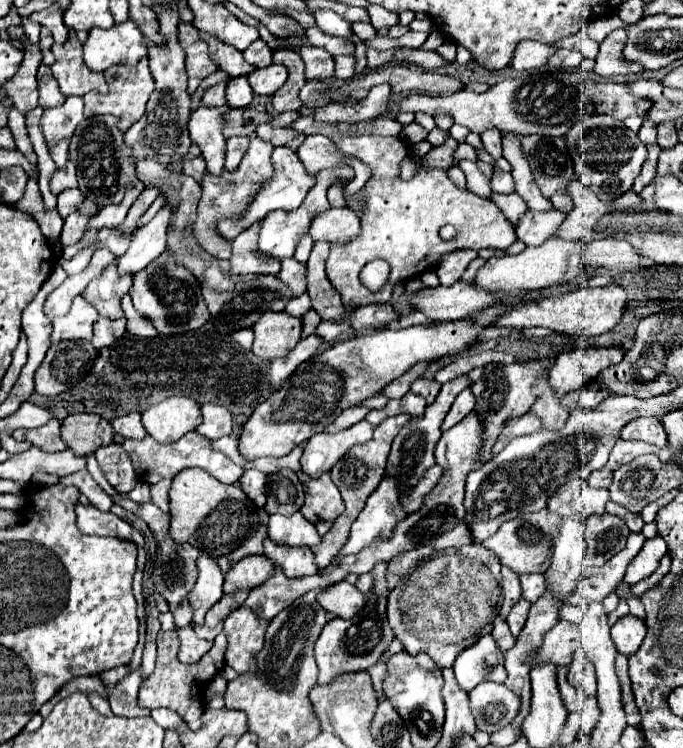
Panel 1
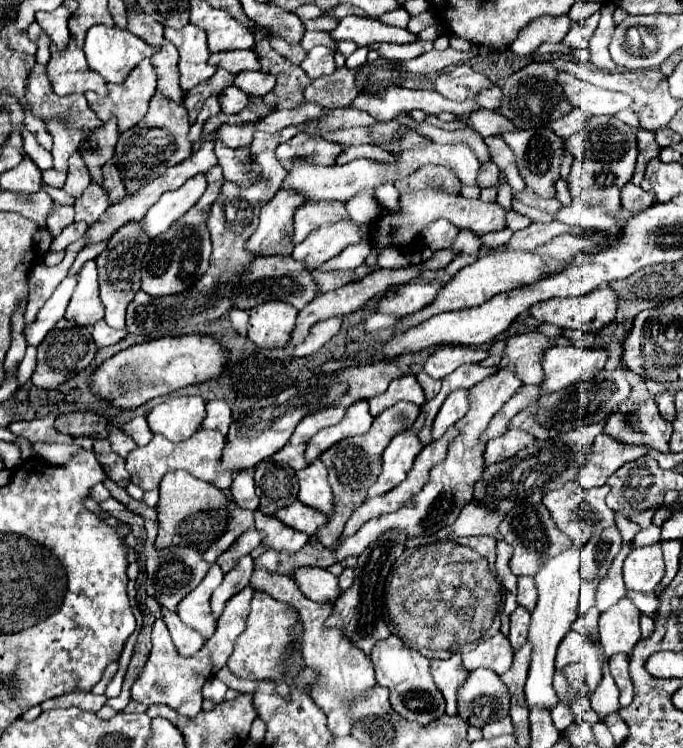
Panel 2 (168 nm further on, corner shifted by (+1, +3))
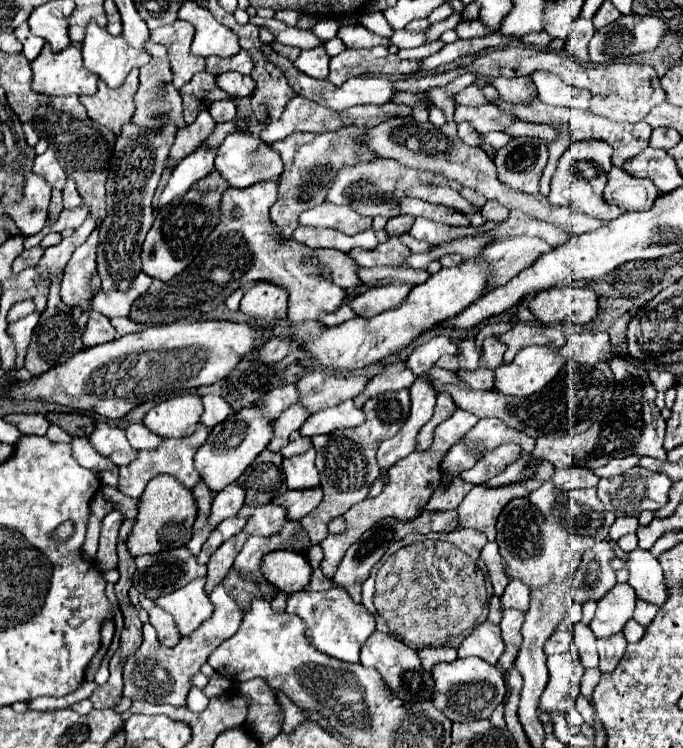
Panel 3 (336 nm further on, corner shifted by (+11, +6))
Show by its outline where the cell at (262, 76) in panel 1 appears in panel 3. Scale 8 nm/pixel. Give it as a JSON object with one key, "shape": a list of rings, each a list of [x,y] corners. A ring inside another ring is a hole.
{"shape":[[[224,72],[216,78],[216,86],[220,90],[228,92],[232,98],[238,98],[238,96],[250,96],[254,92],[256,82],[250,80],[250,76],[244,76],[244,74]]]}

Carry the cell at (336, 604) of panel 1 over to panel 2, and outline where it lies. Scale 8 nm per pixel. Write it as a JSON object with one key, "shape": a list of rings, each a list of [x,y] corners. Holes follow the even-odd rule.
{"shape":[[[302,567],[302,571],[294,575],[294,581],[308,599],[318,603],[334,603],[342,595],[338,577],[332,575],[328,569]]]}

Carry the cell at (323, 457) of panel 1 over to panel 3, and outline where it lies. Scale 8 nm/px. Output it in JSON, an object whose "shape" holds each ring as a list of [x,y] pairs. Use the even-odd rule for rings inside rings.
{"shape":[[[346,400],[334,408],[322,410],[312,414],[300,428],[302,436],[316,436],[316,434],[330,434],[340,428],[354,428],[366,420],[364,412],[354,406],[352,400]]]}

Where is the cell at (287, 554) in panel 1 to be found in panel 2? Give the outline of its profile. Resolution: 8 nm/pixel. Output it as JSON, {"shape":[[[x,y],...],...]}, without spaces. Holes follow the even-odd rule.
{"shape":[[[256,511],[256,529],[262,533],[262,543],[268,549],[274,551],[286,551],[294,555],[308,543],[308,535],[302,535],[300,531],[290,531],[290,527],[282,527],[274,517],[268,517],[260,511]]]}

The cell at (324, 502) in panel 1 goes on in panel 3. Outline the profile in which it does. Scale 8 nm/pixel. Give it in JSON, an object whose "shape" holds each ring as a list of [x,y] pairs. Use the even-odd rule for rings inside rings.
{"shape":[[[310,448],[306,454],[284,458],[282,468],[286,474],[288,488],[298,490],[298,488],[318,486],[318,470],[314,466],[314,456],[316,456],[316,450]]]}

